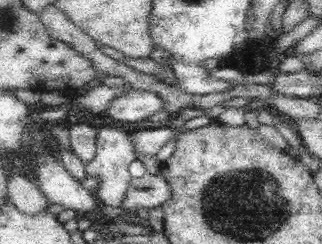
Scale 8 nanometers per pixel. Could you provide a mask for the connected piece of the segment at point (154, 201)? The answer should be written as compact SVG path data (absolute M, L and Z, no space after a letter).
M147 172L144 176L131 178L122 205L132 208L158 208L174 196L172 181L162 173Z

